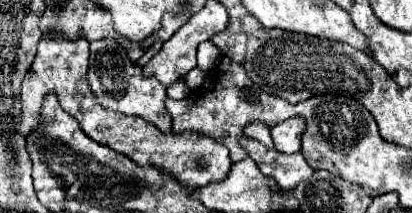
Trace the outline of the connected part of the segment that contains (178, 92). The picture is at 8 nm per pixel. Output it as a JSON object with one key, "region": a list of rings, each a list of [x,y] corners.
{"region":[[[180,80],[180,82],[176,82],[176,84],[170,84],[166,92],[168,92],[170,98],[182,100],[182,98],[186,98],[186,96],[190,94],[190,88],[186,88],[186,86],[184,86],[184,80]]]}

